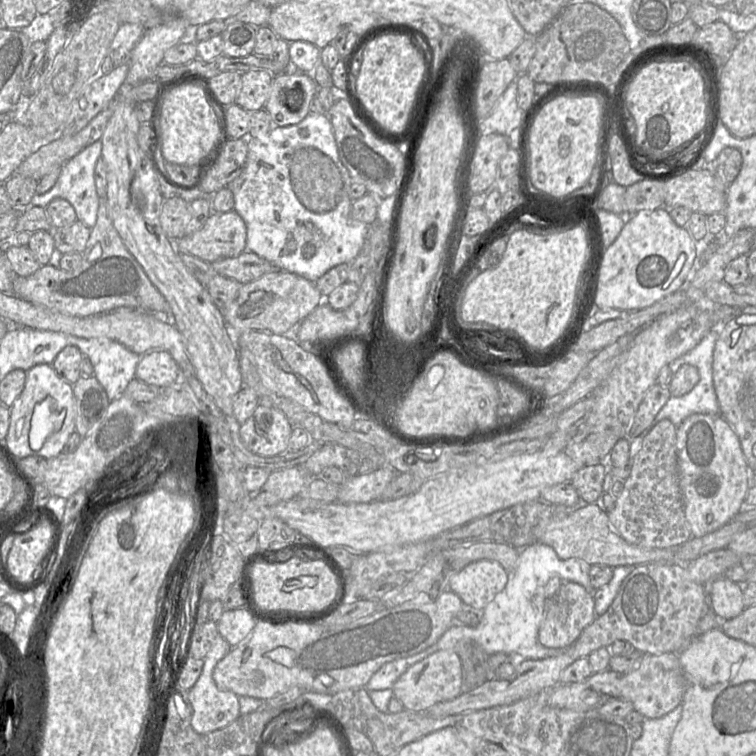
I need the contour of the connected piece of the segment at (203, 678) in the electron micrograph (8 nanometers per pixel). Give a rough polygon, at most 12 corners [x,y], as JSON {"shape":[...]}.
{"shape":[[218,635],[188,690],[199,735],[240,716],[239,696],[218,689],[215,665],[230,652]]}

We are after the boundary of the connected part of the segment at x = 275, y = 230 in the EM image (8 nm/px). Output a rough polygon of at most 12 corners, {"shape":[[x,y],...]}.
{"shape":[[327,113],[246,139],[246,251],[315,283],[369,224]]}

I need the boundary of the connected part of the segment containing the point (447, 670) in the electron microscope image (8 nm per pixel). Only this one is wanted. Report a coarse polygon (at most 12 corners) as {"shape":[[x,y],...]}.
{"shape":[[454,650],[410,666],[391,688],[405,710],[426,712],[463,692]]}

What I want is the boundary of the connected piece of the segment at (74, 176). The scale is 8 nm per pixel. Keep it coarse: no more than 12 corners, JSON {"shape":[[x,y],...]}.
{"shape":[[98,140],[62,165],[54,186],[34,194],[30,205],[46,208],[55,198],[73,206],[89,229],[99,197],[94,171]]}

